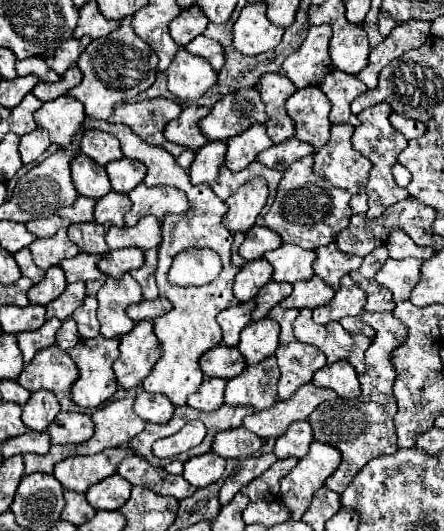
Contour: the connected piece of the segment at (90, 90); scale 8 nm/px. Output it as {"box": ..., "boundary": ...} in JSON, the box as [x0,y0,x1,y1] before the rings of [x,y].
{"box":[68,19,158,119],"boundary":[[[124,19],[116,31],[108,37],[96,39],[88,45],[88,49],[80,55],[78,67],[84,75],[82,83],[68,91],[68,95],[76,97],[84,103],[84,113],[96,119],[110,119],[112,109],[124,101],[130,101],[138,93],[146,91],[156,81],[158,55],[132,31],[132,21]]]}

